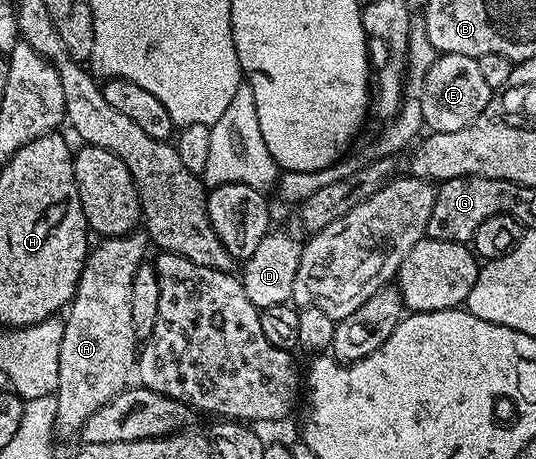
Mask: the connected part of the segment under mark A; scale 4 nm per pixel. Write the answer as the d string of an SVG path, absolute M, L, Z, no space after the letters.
M137 229L127 235L111 235L100 240L101 243L90 250L89 256L81 270L77 288L73 294L73 302L67 308L63 322L63 345L59 345L59 385L55 392L54 432L65 439L78 434L84 422L97 409L107 405L116 395L127 387L131 372L138 361L139 340L135 337L135 328L131 321L131 284L135 281L135 273L146 262L145 250L151 244L144 230Z

